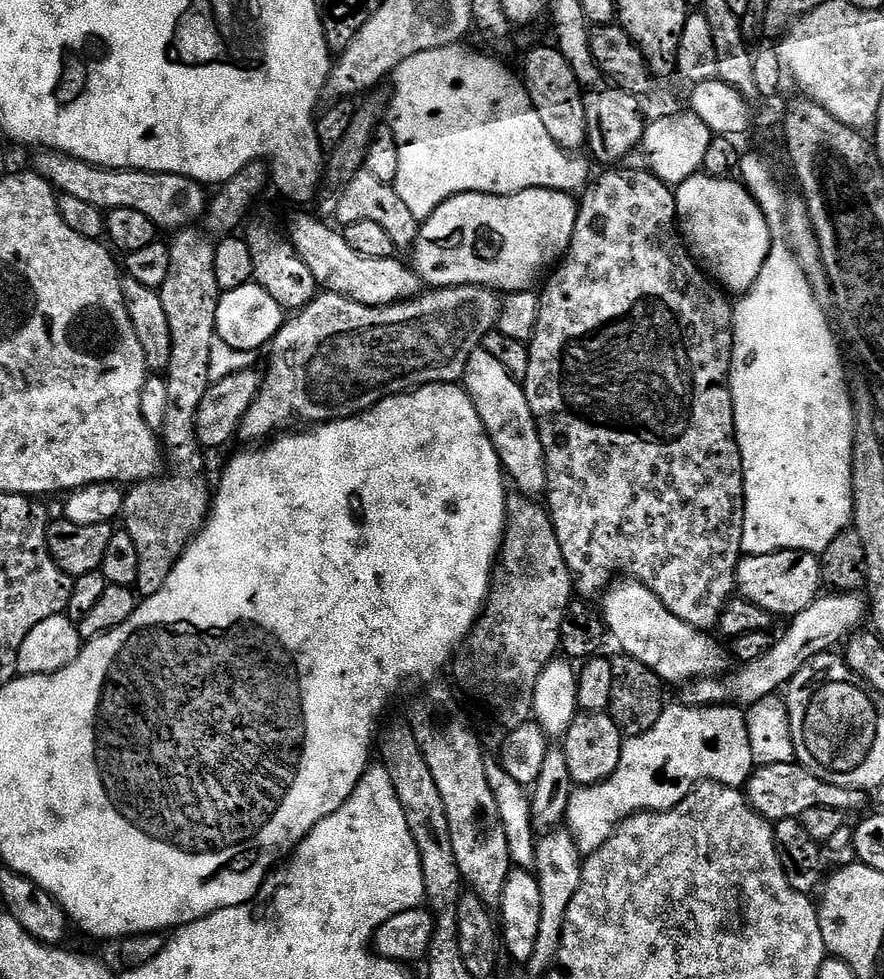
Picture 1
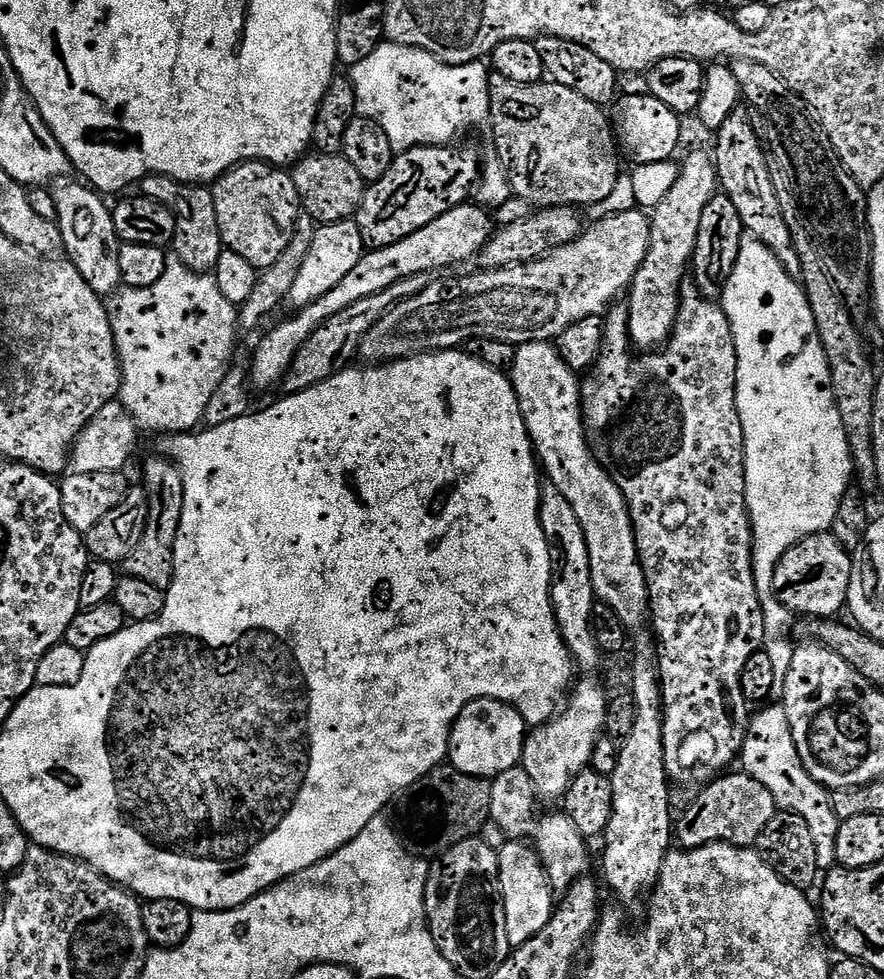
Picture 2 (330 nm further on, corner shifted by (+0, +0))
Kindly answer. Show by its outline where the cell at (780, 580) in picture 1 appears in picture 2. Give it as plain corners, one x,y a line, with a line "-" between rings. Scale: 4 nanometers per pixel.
831,531
816,532
782,554
774,570
774,594
797,617
839,617
848,603
852,562
849,549
843,548

